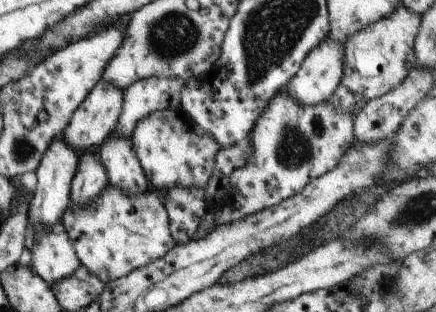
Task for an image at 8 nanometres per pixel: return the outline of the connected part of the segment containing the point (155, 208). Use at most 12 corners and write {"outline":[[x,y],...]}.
{"outline":[[108,184],[61,223],[104,284],[176,244],[165,204]]}

